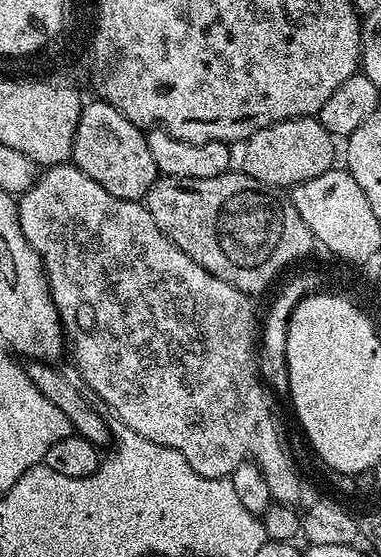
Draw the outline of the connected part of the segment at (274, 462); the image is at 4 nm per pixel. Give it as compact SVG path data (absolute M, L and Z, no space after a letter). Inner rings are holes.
M74 164L52 166L44 169L33 188L23 193L17 202L21 232L25 232L25 240L41 256L43 270L47 273L47 283L51 289L51 299L63 323L69 346L75 349L75 362L79 365L79 374L83 377L82 385L96 399L100 398L116 415L118 421L124 422L133 432L145 436L145 440L153 440L153 444L161 444L165 448L173 448L185 456L185 460L197 472L206 478L227 478L242 462L252 461L261 468L265 476L265 484L269 484L269 492L276 503L295 504L299 498L299 474L295 471L295 462L287 455L283 442L279 439L279 430L275 427L275 418L271 415L271 406L267 403L268 391L260 377L257 357L257 324L255 328L255 310L251 307L252 299L242 294L237 288L225 284L217 276L210 274L201 264L197 264L188 254L181 252L173 240L169 240L157 228L153 216L147 211L142 201L130 202L113 196L113 192L105 192L97 180L85 176Z

